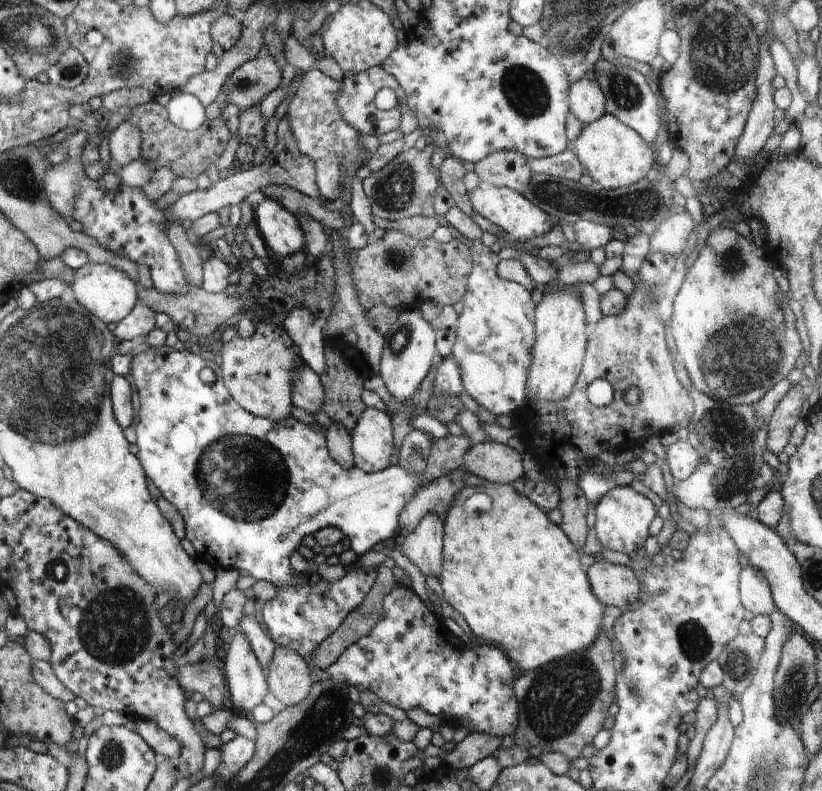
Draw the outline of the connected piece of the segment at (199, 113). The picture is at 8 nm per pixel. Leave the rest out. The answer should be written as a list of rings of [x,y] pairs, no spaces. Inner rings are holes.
[[[176,90],[166,96],[164,102],[168,107],[169,118],[173,121],[174,126],[193,131],[208,120],[204,113],[205,106],[193,94]]]

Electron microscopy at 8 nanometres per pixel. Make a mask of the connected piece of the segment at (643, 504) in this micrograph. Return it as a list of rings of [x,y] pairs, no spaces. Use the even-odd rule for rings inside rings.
[[[632,485],[614,487],[606,492],[596,505],[595,530],[598,540],[604,548],[629,554],[642,548],[649,536],[649,526],[657,515],[657,507],[643,493],[639,493]]]

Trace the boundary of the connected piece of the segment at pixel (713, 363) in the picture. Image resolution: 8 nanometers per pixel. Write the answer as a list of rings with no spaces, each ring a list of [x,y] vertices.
[[[720,225],[712,230],[690,266],[689,276],[677,291],[673,313],[667,320],[672,345],[689,372],[694,388],[722,400],[728,406],[753,405],[760,401],[776,382],[786,379],[803,351],[795,316],[789,305],[790,297],[782,298],[772,276],[772,268],[760,254],[764,252],[738,234],[732,226]]]

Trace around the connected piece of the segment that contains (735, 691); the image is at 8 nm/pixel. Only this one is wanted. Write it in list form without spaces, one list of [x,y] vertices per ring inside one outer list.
[[[754,633],[738,635],[722,649],[721,656],[717,658],[724,668],[721,685],[731,692],[732,697],[740,700],[752,684],[764,650],[765,639]]]

